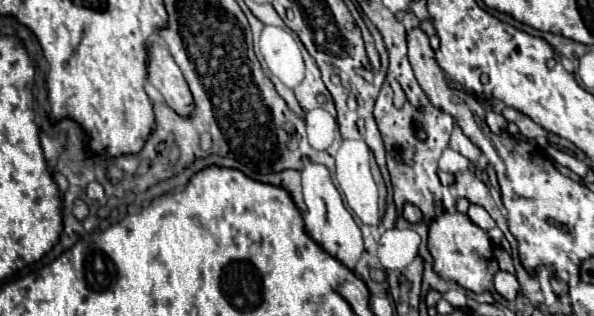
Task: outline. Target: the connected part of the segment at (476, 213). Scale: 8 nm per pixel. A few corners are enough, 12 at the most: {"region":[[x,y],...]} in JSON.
{"region":[[470,205],[468,217],[480,229],[496,227],[494,219],[480,205]]}

